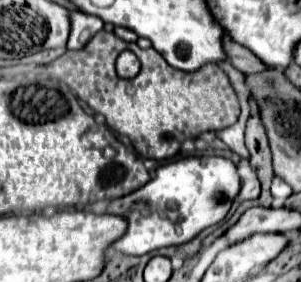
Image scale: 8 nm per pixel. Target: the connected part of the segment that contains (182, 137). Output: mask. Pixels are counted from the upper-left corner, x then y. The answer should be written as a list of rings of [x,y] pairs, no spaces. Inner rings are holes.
[[[101,30],[77,52],[65,52],[53,62],[53,76],[65,82],[95,112],[103,114],[107,126],[127,136],[141,158],[171,160],[187,138],[203,132],[217,132],[237,122],[241,106],[239,98],[217,64],[207,64],[199,72],[183,72],[171,68],[155,48],[141,50],[117,38],[113,32]],[[123,50],[131,50],[141,60],[141,72],[133,80],[123,80],[115,72],[115,60]]]

